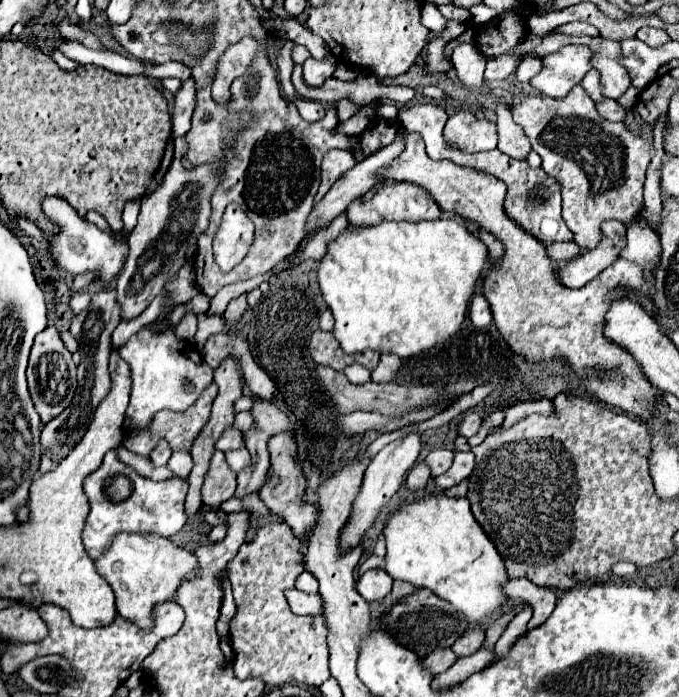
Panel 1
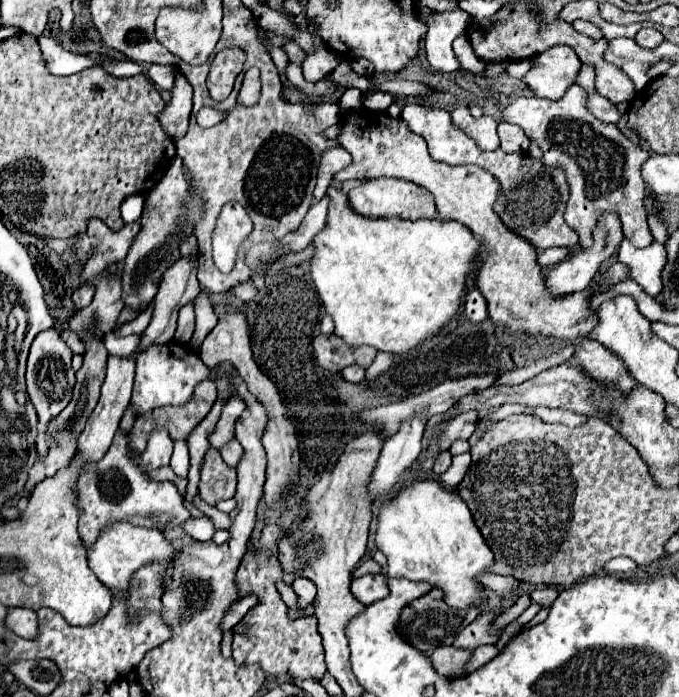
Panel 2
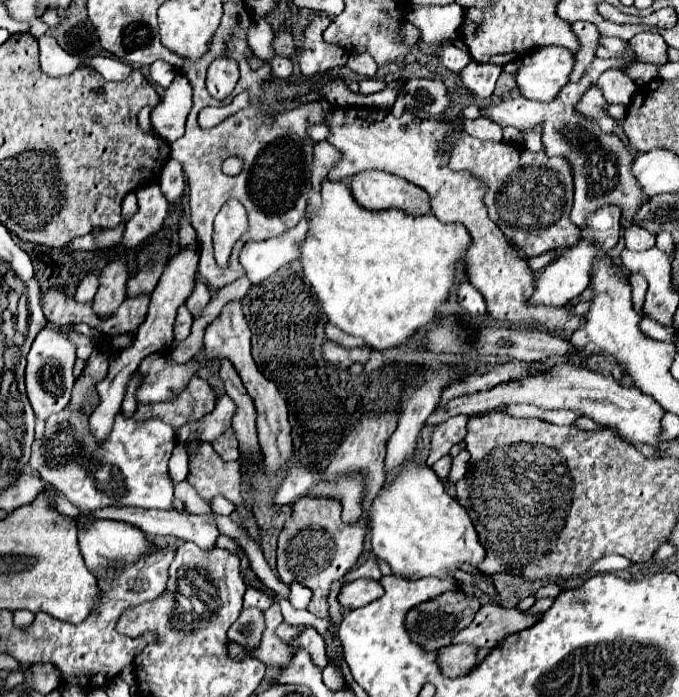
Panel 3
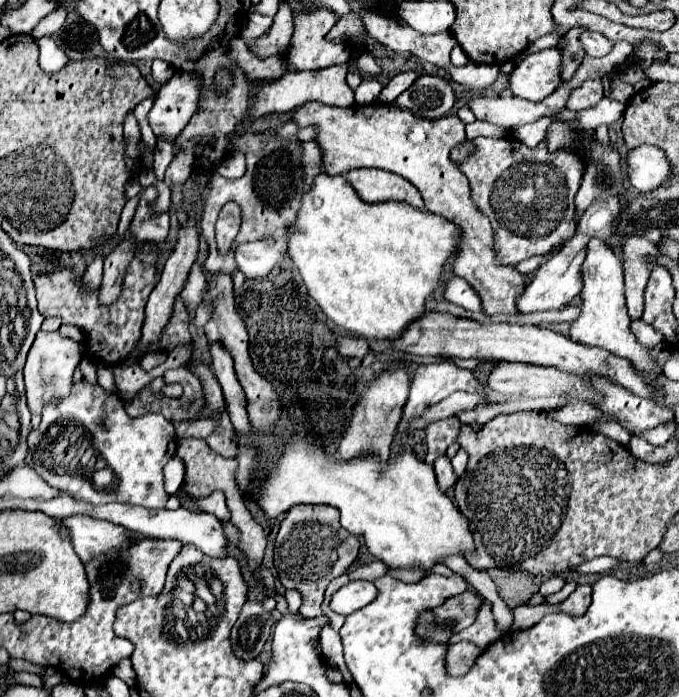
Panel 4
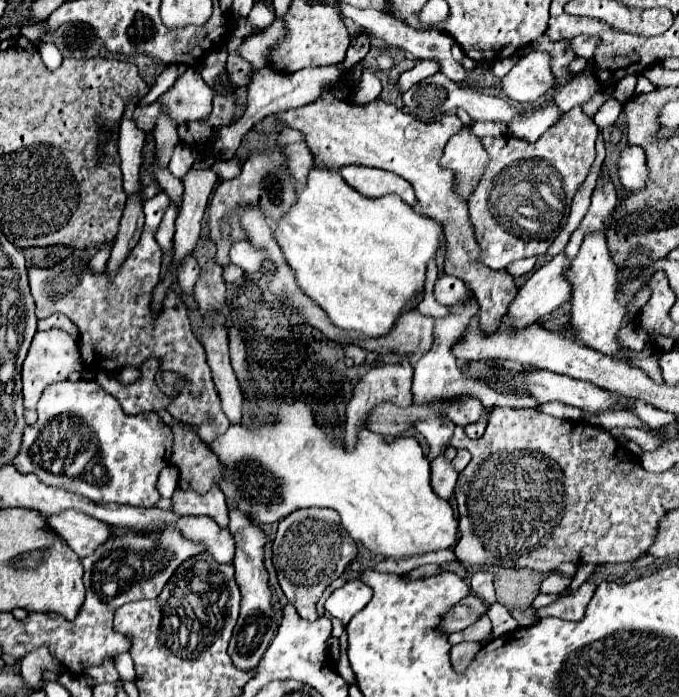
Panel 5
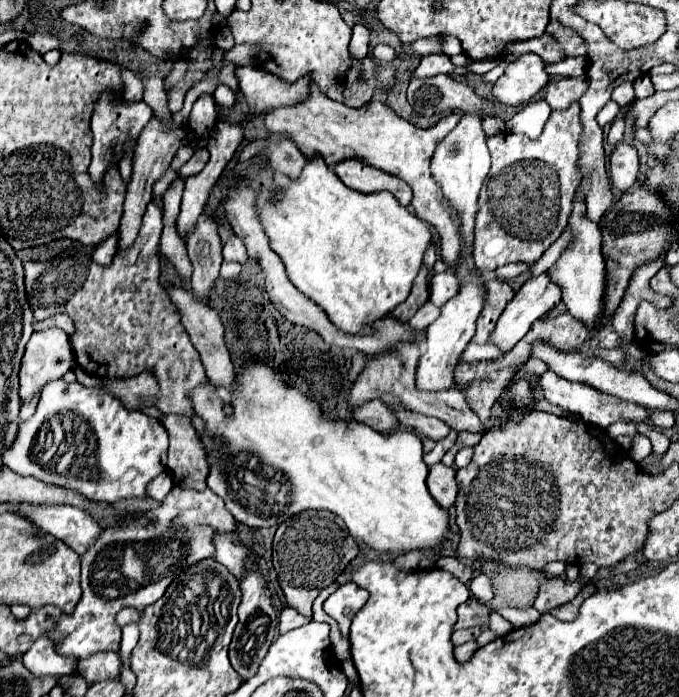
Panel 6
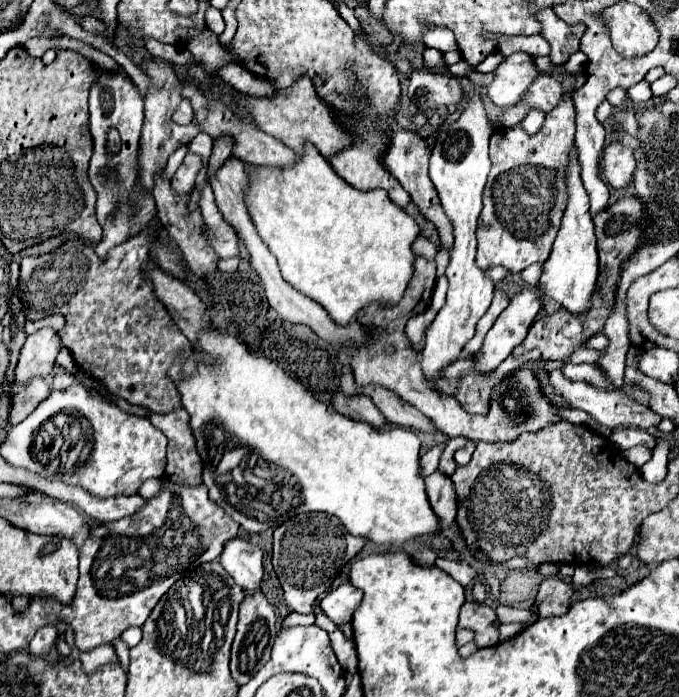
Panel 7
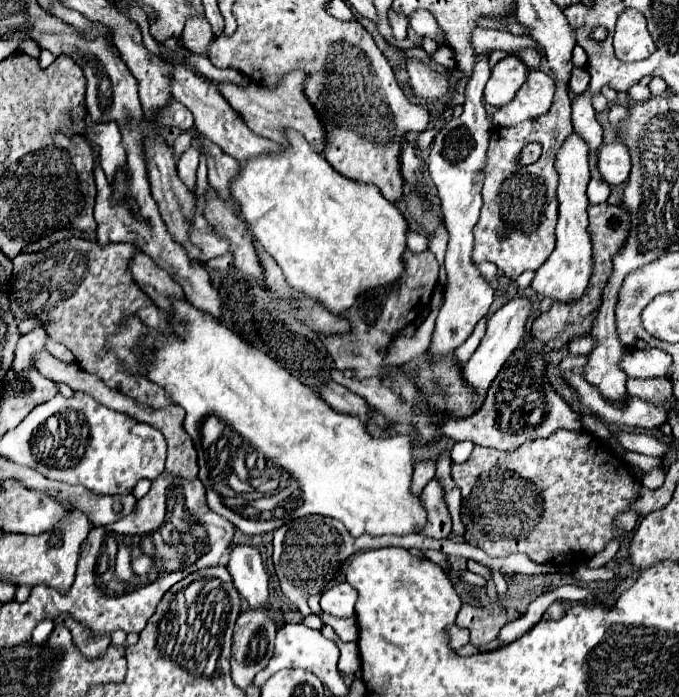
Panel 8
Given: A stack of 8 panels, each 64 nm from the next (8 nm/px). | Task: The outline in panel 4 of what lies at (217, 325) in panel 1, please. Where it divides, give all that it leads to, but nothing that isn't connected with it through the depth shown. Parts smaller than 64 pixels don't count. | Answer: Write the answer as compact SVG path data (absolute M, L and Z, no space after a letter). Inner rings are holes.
M196 260L196 264L192 266L192 272L188 276L188 284L180 298L188 306L198 306L198 304L202 304L206 292L208 292L208 278L204 276L204 272L200 268L200 260Z

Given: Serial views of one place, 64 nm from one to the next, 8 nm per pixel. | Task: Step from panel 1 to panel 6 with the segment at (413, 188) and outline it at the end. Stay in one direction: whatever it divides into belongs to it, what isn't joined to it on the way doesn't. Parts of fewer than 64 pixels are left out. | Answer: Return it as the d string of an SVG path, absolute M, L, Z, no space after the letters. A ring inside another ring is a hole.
M344 160L334 166L334 172L340 176L340 180L346 186L352 186L354 190L362 194L374 194L374 192L388 190L400 200L402 206L410 206L412 202L412 190L404 180L392 174L386 174L382 170L376 170L368 164L362 164L360 160Z

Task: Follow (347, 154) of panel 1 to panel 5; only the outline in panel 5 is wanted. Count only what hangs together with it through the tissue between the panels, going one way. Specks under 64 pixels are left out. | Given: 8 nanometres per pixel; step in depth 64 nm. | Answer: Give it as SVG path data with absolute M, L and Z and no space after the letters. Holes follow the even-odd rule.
M298 142L298 144L288 144L286 146L288 152L288 168L294 176L294 180L298 182L298 186L304 186L308 180L310 170L314 168L314 158L312 158L312 150L308 148L306 142Z

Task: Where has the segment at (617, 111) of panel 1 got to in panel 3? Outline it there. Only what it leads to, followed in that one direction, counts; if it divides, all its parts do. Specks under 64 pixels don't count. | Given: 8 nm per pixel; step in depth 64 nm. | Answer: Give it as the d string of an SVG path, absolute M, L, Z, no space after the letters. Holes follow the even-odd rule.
M590 86L590 88L586 90L586 94L580 98L578 108L580 108L582 114L596 118L596 124L598 124L604 132L610 132L610 130L614 128L614 122L616 122L616 120L608 114L608 102L604 100L600 88Z

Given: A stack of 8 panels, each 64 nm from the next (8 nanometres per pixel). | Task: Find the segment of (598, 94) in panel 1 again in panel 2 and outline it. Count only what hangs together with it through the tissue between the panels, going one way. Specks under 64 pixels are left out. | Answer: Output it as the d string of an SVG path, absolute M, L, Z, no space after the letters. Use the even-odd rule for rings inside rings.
M584 64L582 70L580 70L580 76L576 78L578 84L588 92L588 94L594 94L596 92L596 72L592 66Z

